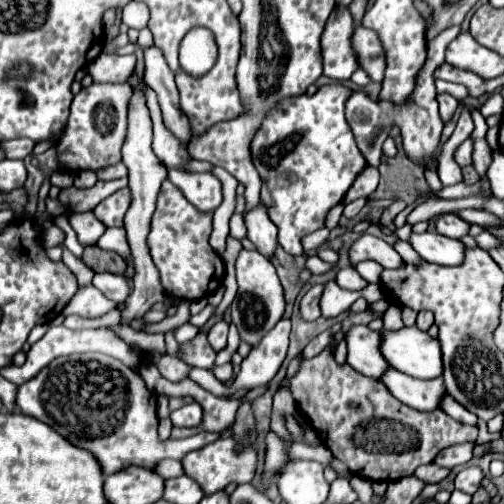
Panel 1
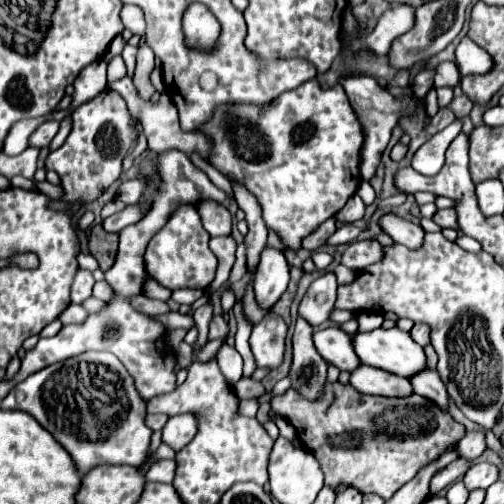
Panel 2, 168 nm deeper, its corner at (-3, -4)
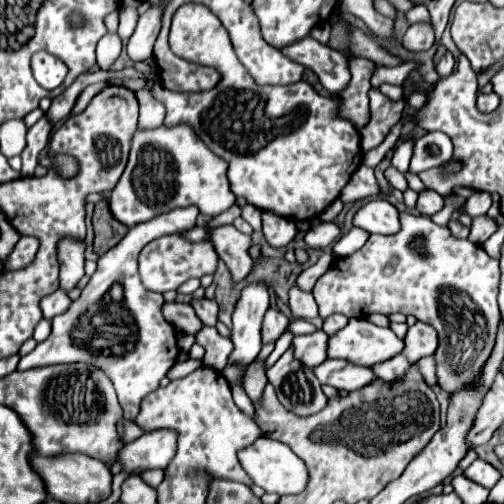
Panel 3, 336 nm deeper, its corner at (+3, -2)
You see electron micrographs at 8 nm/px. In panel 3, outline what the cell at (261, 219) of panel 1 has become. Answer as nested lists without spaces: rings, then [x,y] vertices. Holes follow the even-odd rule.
[[[262,282],[248,284],[242,290],[242,296],[232,314],[230,340],[234,344],[234,350],[228,356],[228,364],[240,362],[248,366],[256,360],[262,348],[260,326],[262,326],[262,318],[268,306],[270,306],[270,294]]]

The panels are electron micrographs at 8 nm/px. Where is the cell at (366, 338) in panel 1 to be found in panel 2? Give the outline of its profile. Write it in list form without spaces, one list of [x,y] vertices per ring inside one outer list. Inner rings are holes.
[[[340,326],[326,328],[314,334],[314,344],[328,364],[338,366],[340,370],[354,372],[354,368],[358,368],[358,364],[362,362],[358,360],[354,352],[354,344],[350,344],[350,340],[352,334],[344,332]]]

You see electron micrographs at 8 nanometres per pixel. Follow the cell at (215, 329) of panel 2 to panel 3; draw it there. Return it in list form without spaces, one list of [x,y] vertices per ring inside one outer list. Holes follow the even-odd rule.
[[[194,298],[194,300],[192,300],[192,308],[196,310],[198,318],[200,318],[206,326],[216,326],[216,322],[218,322],[218,304],[216,304],[216,300]]]

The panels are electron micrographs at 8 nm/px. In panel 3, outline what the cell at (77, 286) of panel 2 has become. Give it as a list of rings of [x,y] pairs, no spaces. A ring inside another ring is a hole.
[[[60,238],[58,242],[60,288],[72,290],[76,282],[84,276],[84,250],[86,250],[86,240]]]

